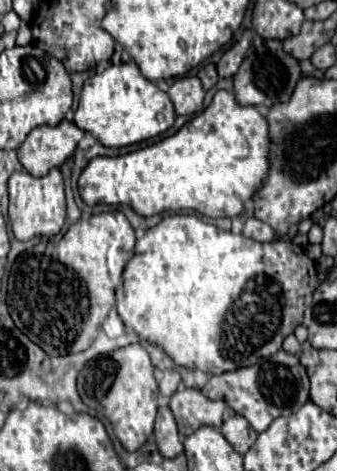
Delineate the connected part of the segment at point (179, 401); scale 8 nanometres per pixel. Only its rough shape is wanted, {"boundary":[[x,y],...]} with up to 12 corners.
{"boundary":[[180,389],[170,397],[178,431],[220,427],[224,401],[200,389]]}

